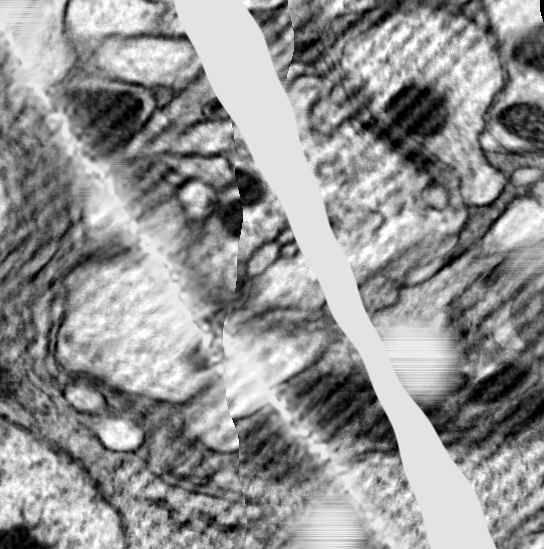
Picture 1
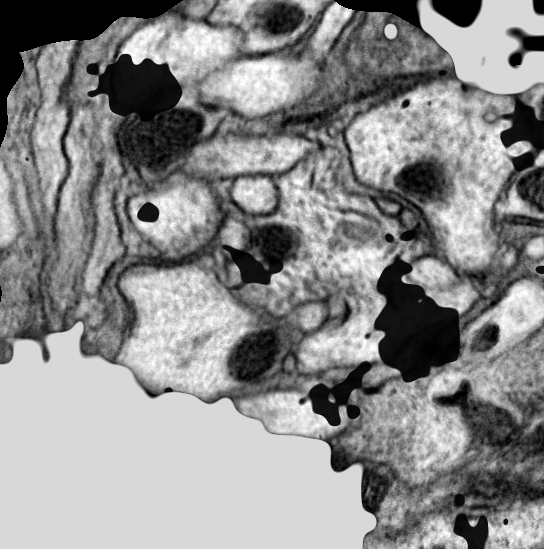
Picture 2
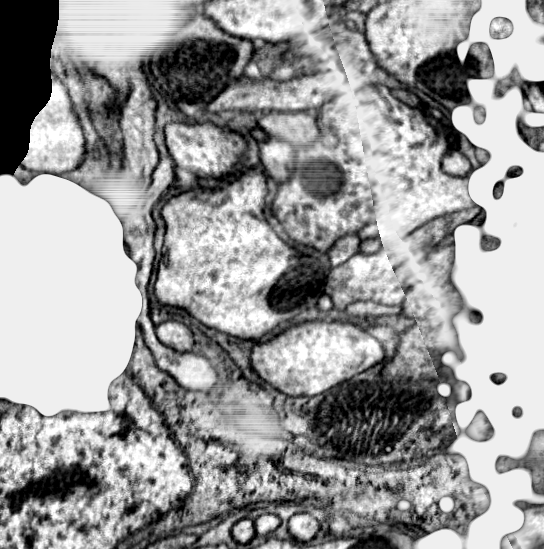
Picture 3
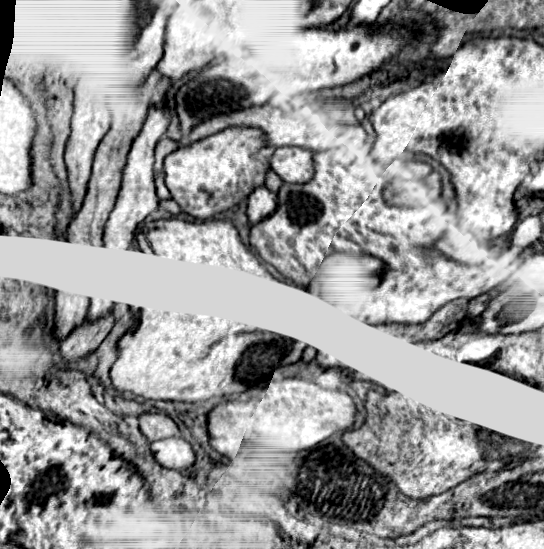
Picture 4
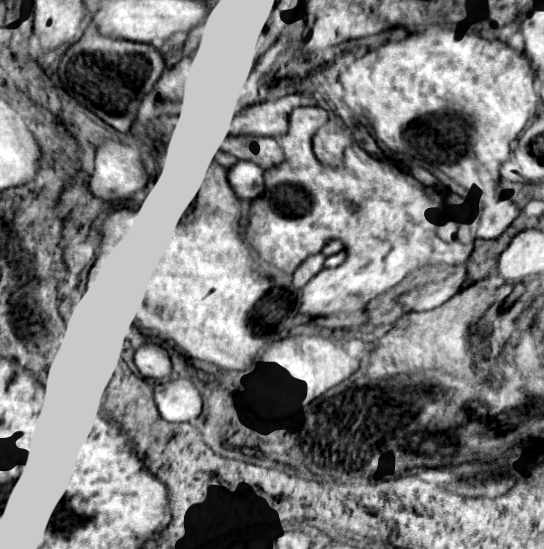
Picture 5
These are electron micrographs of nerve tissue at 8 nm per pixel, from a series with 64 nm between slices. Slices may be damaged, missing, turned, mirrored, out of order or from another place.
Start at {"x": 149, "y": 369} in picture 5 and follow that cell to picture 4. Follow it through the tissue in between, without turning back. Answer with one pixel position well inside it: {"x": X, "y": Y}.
{"x": 157, "y": 427}

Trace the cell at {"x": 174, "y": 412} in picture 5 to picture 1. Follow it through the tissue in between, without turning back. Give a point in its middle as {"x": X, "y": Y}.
{"x": 116, "y": 433}

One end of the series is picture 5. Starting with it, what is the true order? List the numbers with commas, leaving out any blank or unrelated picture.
5, 1, 3, 2, 4

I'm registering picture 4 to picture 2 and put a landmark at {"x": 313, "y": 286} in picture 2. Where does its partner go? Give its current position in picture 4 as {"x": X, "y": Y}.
{"x": 354, "y": 237}

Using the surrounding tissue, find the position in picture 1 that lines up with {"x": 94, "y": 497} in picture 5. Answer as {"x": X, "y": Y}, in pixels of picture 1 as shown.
{"x": 55, "y": 525}

